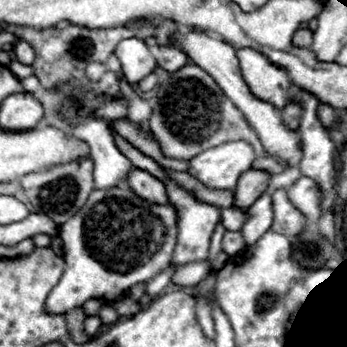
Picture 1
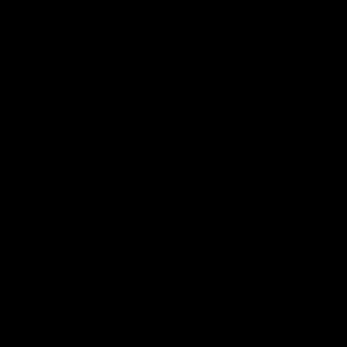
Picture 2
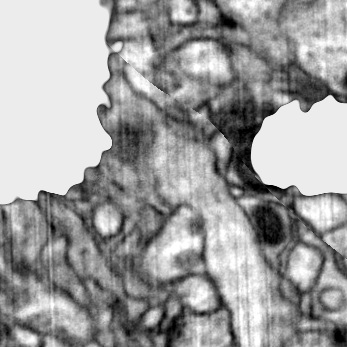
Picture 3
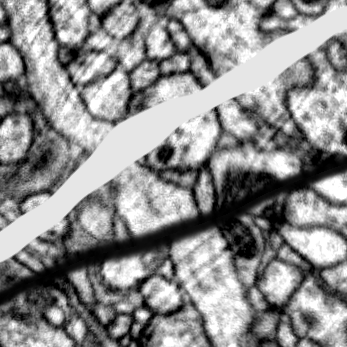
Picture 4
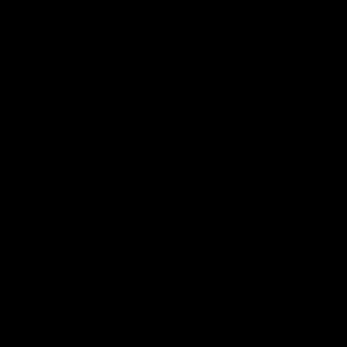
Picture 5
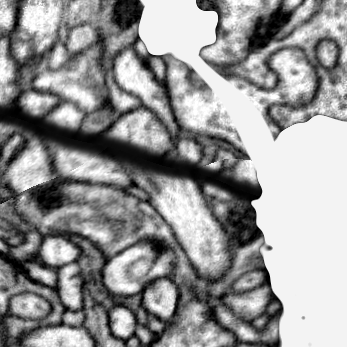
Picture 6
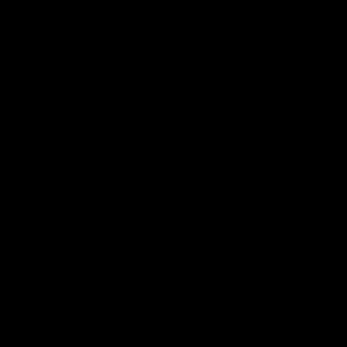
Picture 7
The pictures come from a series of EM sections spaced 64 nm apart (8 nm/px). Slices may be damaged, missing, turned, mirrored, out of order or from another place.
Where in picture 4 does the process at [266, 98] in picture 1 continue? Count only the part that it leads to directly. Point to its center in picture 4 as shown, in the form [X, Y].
[14, 136]

